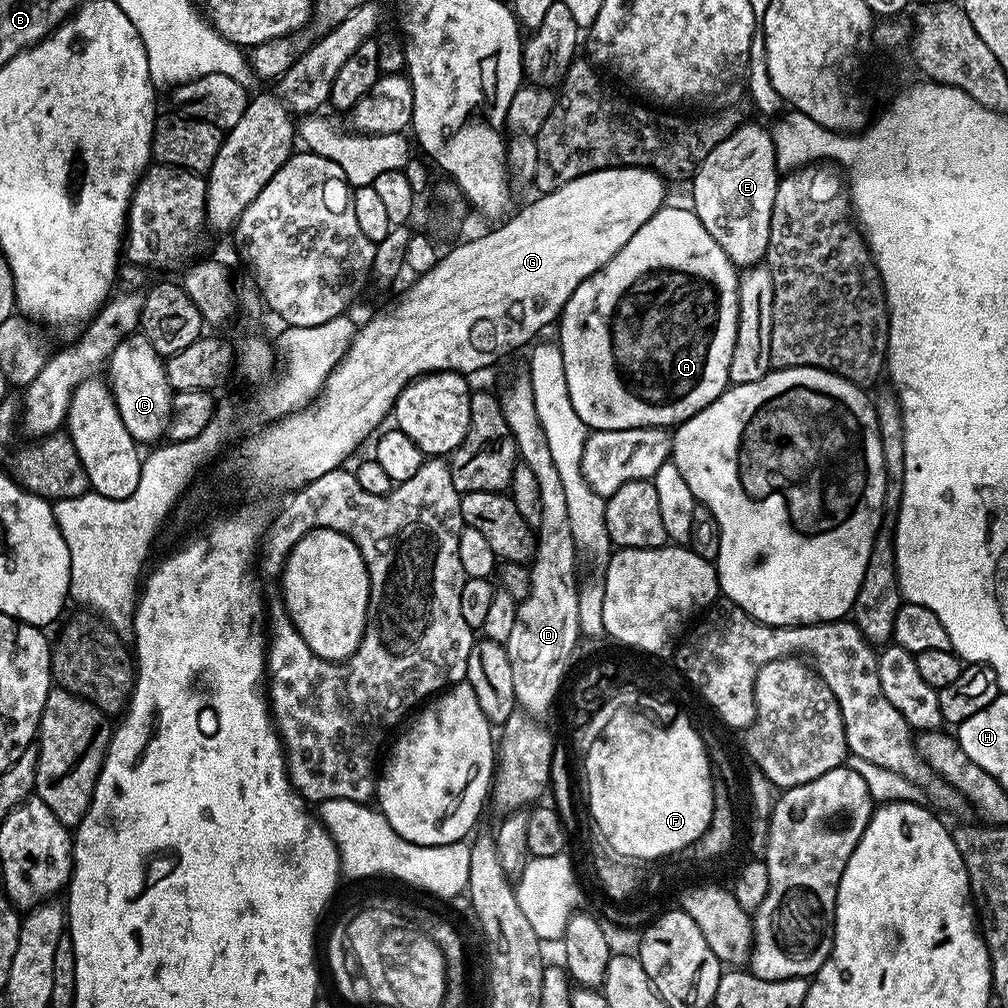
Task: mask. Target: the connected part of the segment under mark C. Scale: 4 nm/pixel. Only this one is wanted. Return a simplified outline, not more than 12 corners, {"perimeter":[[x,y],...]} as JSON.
{"perimeter":[[143,334],[106,361],[129,434],[163,441],[174,391],[165,357]]}

